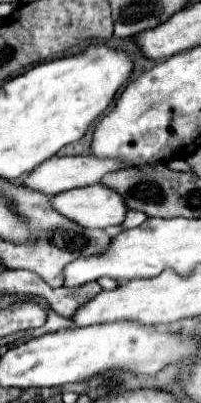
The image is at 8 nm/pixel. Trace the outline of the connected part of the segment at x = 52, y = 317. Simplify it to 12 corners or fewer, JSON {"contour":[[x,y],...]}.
{"contour":[[47,310],[47,324],[37,334],[57,332],[71,326],[69,318]]}

